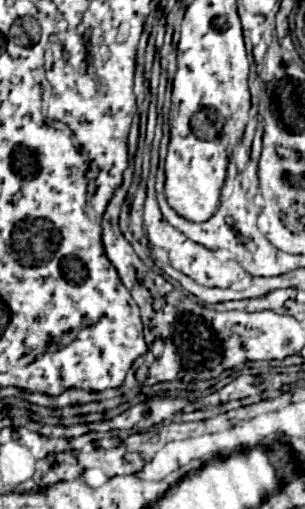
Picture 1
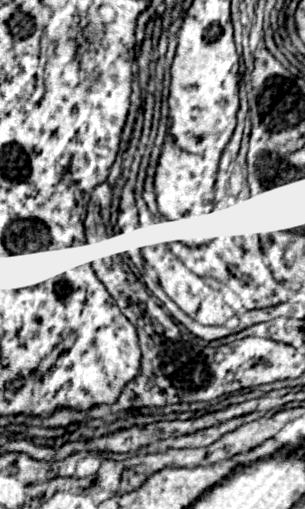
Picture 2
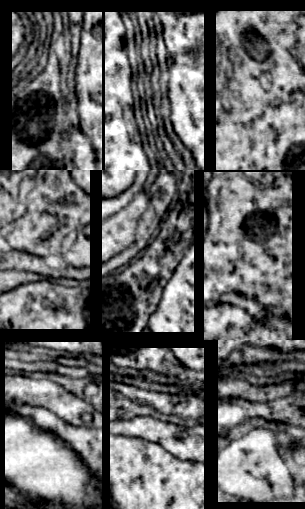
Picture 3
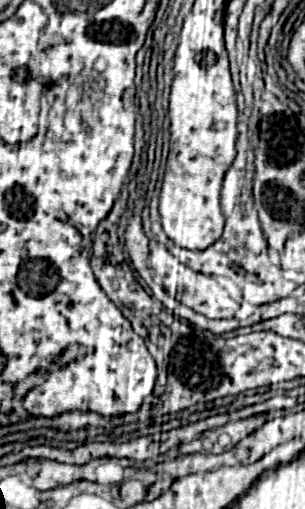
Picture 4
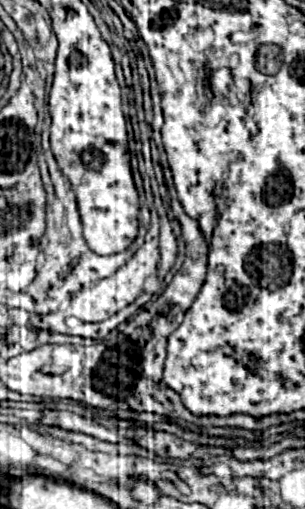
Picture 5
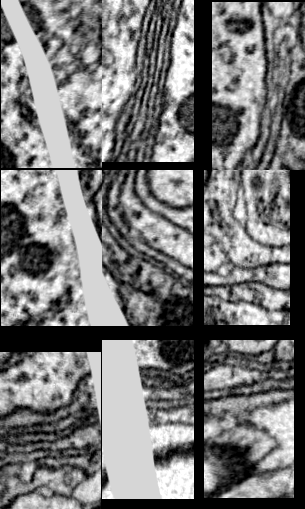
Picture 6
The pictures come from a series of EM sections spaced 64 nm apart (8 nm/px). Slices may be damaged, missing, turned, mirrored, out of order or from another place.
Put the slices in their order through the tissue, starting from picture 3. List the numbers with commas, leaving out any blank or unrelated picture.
3, 4, 2, 5, 1, 6

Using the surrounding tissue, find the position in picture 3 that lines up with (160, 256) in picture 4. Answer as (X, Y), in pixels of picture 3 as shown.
(138, 206)

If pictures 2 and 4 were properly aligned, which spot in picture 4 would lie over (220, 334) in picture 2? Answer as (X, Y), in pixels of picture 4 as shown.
(229, 329)

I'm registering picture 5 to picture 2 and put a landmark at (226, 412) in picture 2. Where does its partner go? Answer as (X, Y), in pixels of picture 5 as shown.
(81, 417)

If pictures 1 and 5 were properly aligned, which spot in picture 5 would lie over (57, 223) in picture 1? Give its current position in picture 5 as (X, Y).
(246, 254)

